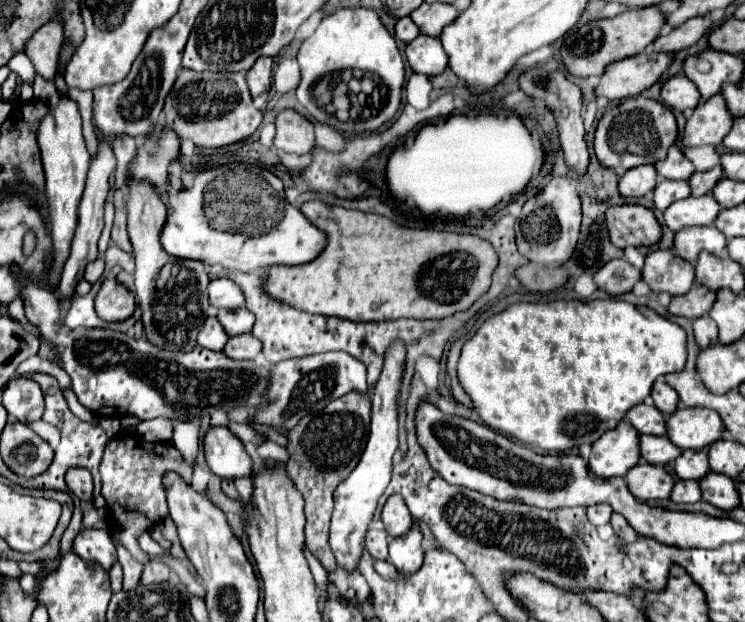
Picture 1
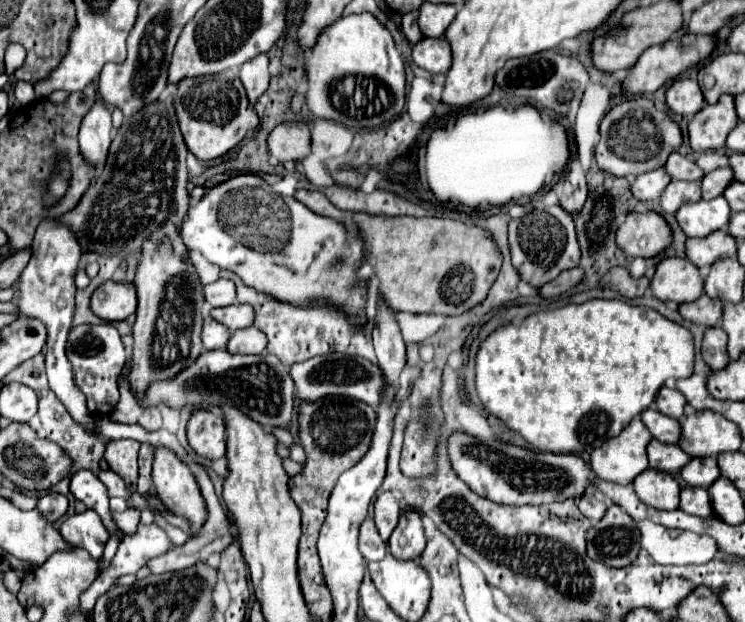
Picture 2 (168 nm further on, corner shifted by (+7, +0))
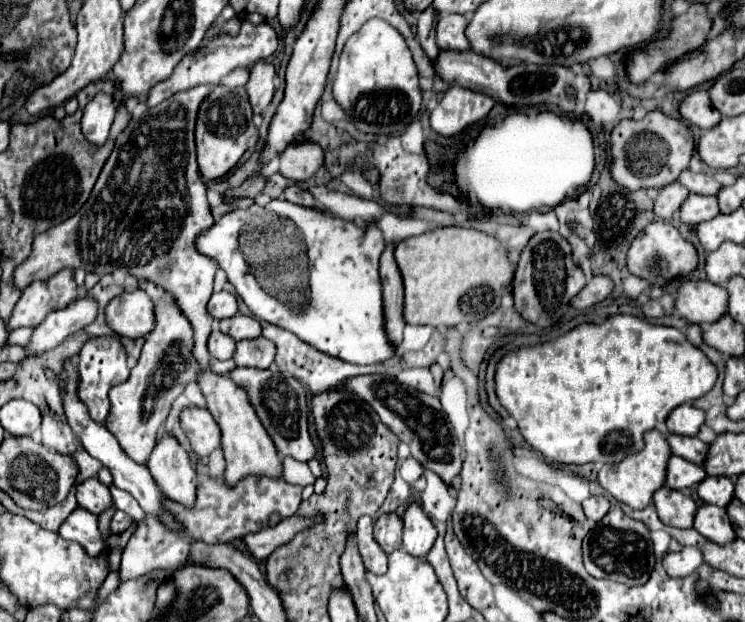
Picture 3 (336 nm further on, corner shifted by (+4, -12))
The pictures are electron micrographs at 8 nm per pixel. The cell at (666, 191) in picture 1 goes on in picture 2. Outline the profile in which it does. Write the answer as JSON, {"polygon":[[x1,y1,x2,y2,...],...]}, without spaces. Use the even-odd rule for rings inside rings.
{"polygon":[[673,180,659,204,661,204,661,210,667,212,667,214,675,214,677,208,681,208,681,204,691,204,691,202,699,202,701,200,701,184,699,182,677,182]]}

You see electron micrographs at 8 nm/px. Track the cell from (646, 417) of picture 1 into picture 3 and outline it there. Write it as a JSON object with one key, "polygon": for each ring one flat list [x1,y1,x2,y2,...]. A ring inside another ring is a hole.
{"polygon":[[668,434,666,436,672,454,694,462,694,464,702,464,704,462,704,452,708,450,706,442,700,442,694,436,678,436,678,434]]}

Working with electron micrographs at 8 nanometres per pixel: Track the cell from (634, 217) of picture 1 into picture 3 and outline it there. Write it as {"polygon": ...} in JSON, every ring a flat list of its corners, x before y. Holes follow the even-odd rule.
{"polygon":[[662,220,650,222,634,238,634,242,630,244,628,256,626,256,628,270,634,276,640,276,640,278,648,280,650,284,658,284,658,286,664,286,666,282,670,282,676,276,688,274,690,270,696,268,696,262,698,262,698,256,696,256,694,246,690,242,686,242,670,222,662,222]]}

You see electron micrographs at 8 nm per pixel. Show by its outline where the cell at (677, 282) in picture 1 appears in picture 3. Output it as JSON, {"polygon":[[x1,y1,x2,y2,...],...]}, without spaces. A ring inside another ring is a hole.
{"polygon":[[684,280,676,292,674,310,692,324,710,324,726,314,728,292,710,280]]}

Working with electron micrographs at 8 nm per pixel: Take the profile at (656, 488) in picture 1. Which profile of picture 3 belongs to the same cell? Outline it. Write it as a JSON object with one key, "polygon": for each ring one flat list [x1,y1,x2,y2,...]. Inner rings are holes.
{"polygon":[[664,486,652,496,652,502,666,526,692,528,692,514,696,514,696,504,686,492]]}

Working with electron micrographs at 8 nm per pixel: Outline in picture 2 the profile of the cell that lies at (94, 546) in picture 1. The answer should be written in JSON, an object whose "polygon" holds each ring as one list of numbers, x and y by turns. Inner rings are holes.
{"polygon":[[93,510,67,516,59,530,67,542,71,542,77,548,87,550,95,560,101,558,105,542,109,540,107,528,103,526,97,512]]}

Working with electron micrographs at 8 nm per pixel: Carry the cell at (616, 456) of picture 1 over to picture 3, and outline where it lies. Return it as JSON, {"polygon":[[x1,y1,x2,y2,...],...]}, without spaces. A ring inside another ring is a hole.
{"polygon":[[650,430,644,434,644,448,632,456,626,456,622,462,618,464,604,464,602,470,598,472,598,484,610,494,614,496,618,502,634,508,634,510,642,510,650,504,652,494,664,486,664,468,670,456,670,448,668,442,664,440,664,434,658,430]]}

